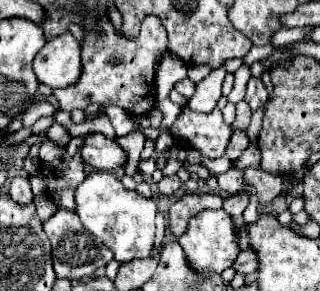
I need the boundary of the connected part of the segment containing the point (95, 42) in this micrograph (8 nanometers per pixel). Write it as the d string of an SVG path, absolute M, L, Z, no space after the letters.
M148 16L142 22L140 36L136 40L128 40L118 34L112 22L104 22L100 26L100 34L88 34L84 30L82 44L82 76L80 82L68 88L54 90L54 96L60 102L62 110L86 108L88 104L114 104L124 108L132 116L144 116L156 102L156 84L154 84L154 64L162 52L166 52L168 38L162 22L156 16Z

